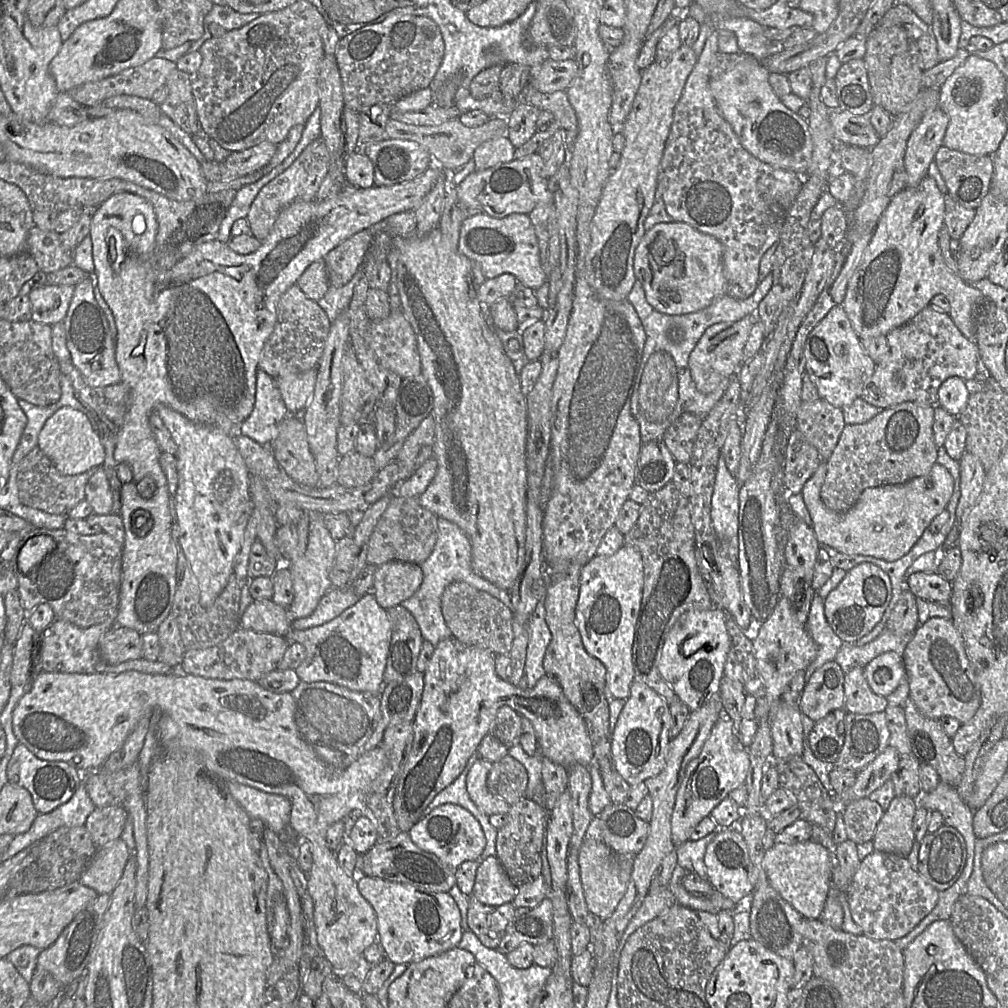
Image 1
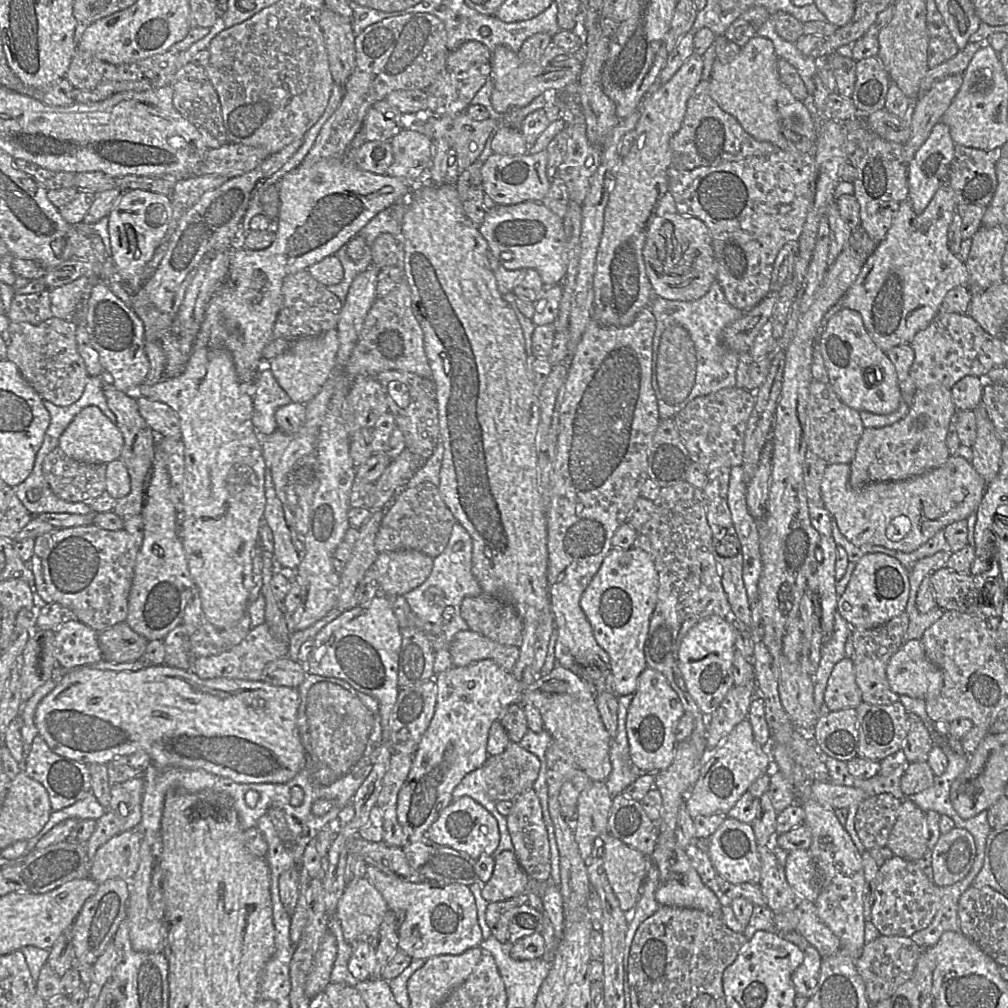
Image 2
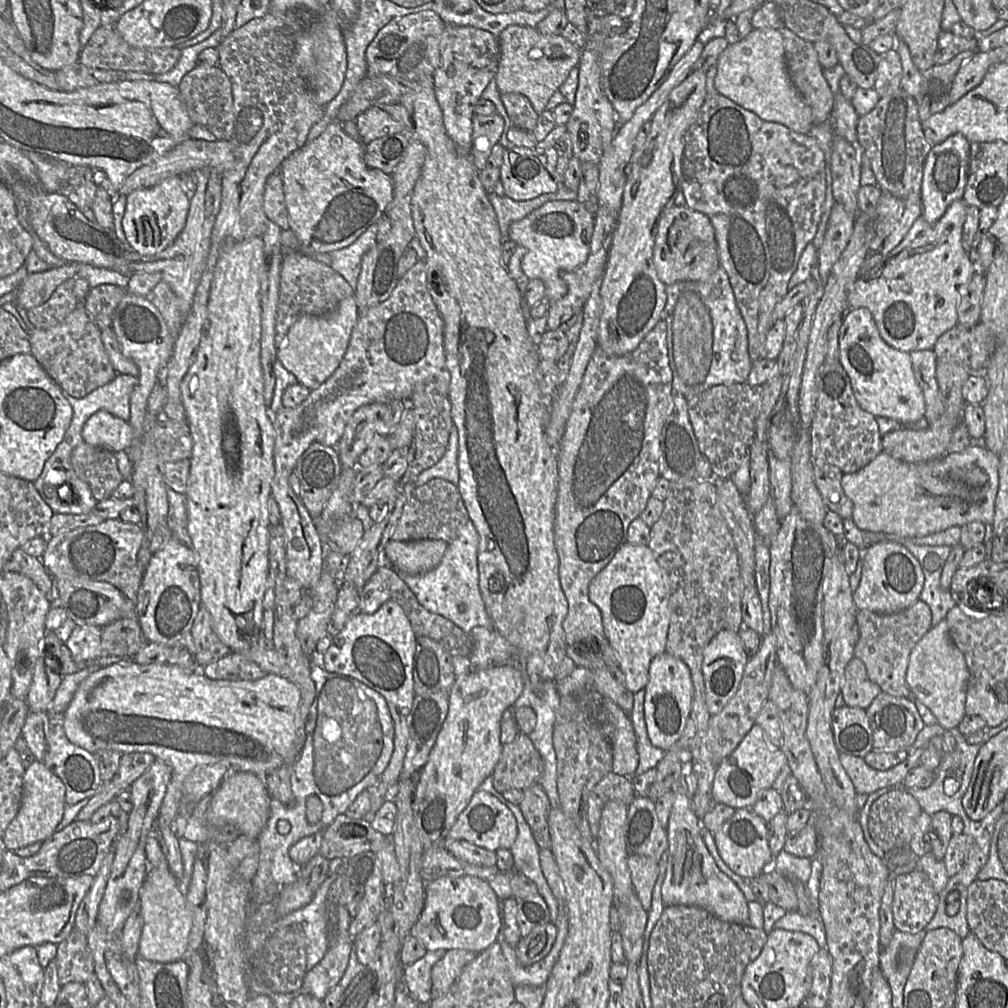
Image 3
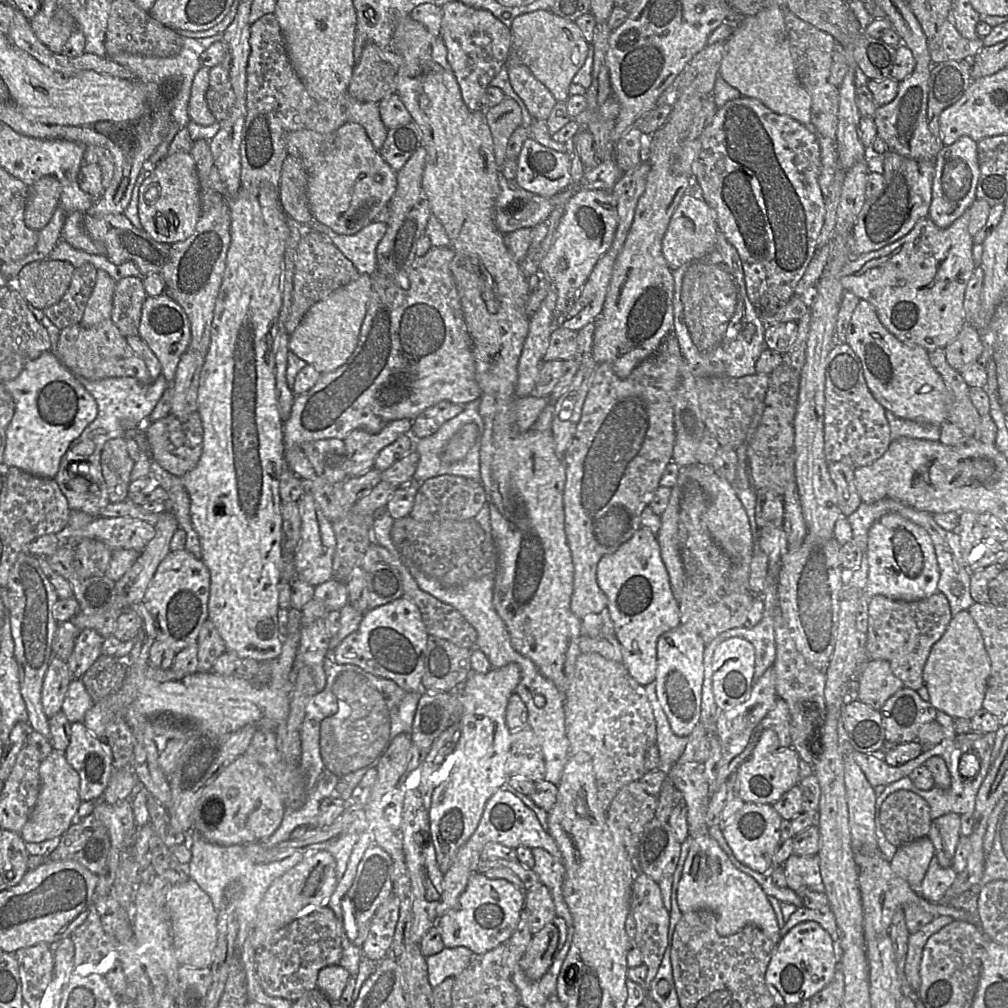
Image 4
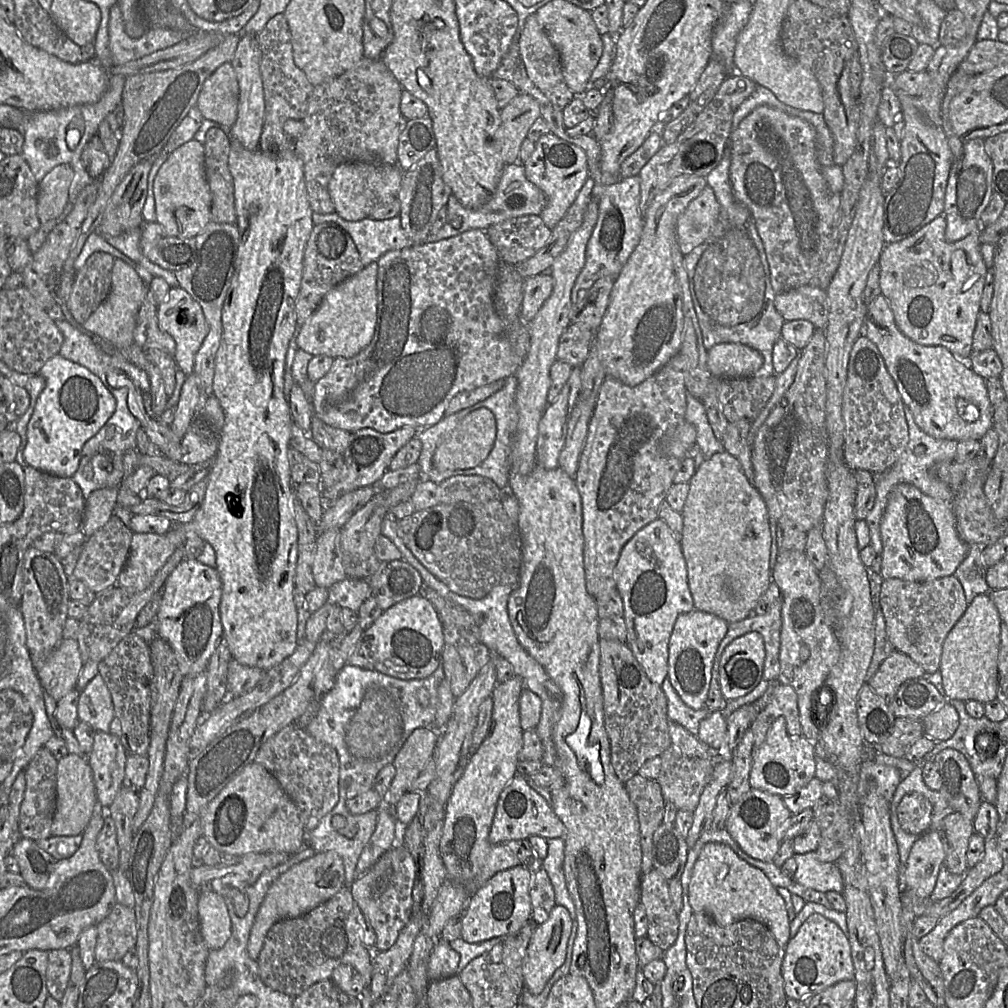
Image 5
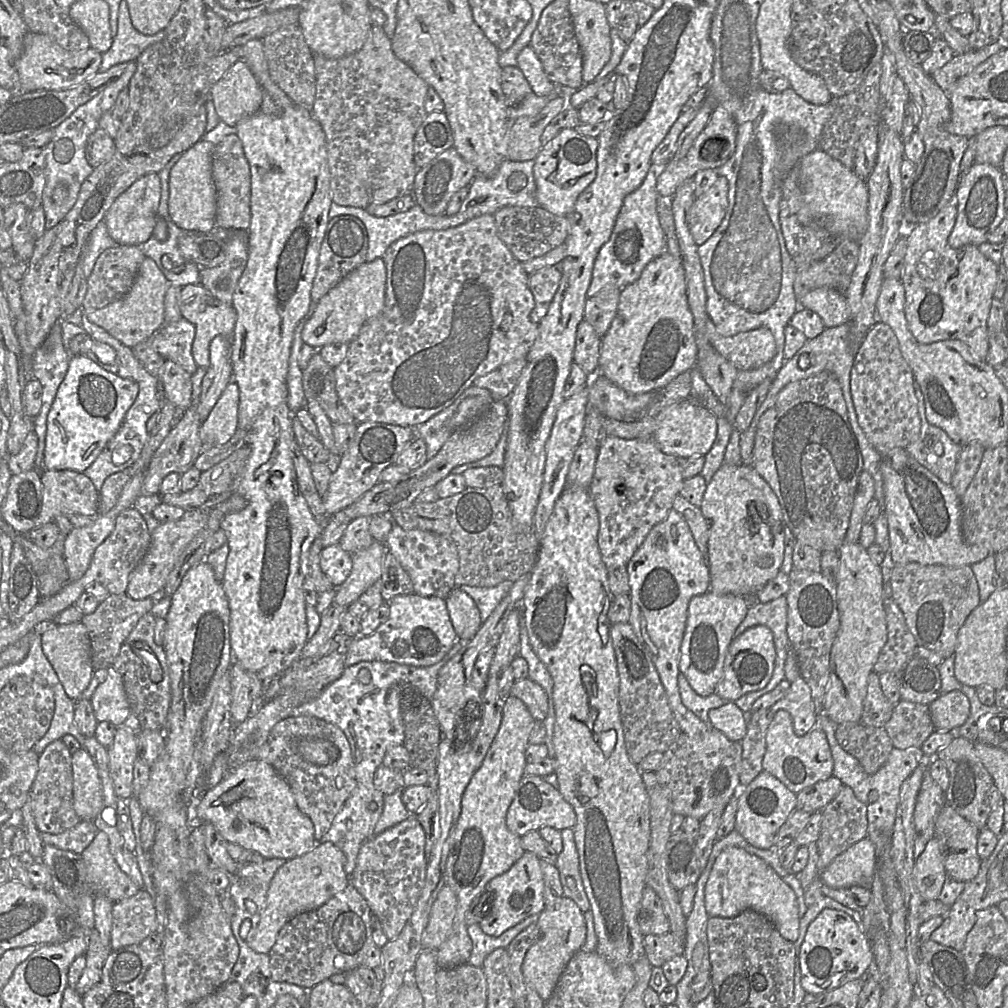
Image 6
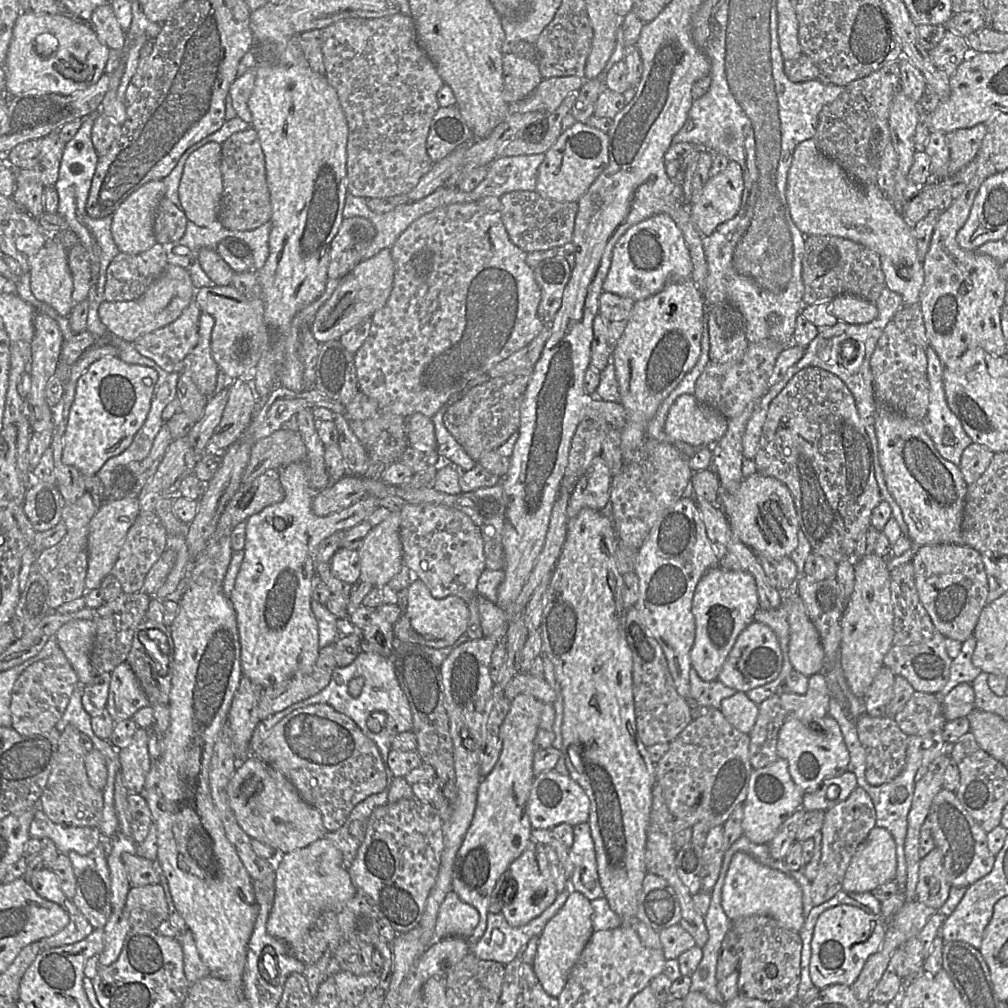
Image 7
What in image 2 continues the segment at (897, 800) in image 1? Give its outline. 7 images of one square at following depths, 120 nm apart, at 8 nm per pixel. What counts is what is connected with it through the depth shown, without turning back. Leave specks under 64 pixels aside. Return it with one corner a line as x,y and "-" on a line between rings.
904,797
886,847
894,855
916,862
928,850
928,838
925,812
908,797

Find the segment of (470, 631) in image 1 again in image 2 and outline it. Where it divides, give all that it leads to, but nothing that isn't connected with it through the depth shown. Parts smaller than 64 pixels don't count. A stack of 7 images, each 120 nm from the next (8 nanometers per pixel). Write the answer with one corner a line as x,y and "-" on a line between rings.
485,593
466,597
460,615
469,630
502,645
520,646
522,620
514,606
504,600

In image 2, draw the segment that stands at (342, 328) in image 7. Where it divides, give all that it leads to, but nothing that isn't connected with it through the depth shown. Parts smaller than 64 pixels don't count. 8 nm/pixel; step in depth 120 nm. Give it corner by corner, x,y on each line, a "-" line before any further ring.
336,328
316,337
296,342
288,351
266,363
292,402
306,405
336,369
339,338

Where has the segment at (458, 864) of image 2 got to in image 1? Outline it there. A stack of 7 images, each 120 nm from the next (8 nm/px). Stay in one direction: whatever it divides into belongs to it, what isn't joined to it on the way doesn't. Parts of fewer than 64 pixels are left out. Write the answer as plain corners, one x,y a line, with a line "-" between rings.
407,832
395,838
378,842
363,855
358,856
356,876
377,877
388,881
414,886
423,891
448,892
456,885
456,868
448,865
435,854
420,849

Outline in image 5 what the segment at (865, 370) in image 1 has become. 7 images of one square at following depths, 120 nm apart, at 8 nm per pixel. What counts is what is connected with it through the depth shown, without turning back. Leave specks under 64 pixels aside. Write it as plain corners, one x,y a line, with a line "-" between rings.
882,294
868,305
861,335
878,347
905,408
911,411
922,431
935,438
959,442
980,441
992,429
994,407
986,380
947,348
919,345
906,337
897,327
889,302

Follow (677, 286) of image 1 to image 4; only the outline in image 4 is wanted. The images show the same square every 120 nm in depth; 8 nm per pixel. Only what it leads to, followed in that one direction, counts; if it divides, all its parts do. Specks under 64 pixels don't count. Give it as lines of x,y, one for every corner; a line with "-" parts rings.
692,193
685,194
674,212
662,240
662,253
674,271
680,266
701,260
714,249
717,241
718,225
713,209
707,202

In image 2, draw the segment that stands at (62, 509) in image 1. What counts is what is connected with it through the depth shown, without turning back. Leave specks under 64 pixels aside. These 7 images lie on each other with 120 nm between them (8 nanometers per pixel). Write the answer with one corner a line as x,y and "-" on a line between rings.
60,448
47,454
42,463
49,487
64,501
89,503
106,489
106,464
76,461

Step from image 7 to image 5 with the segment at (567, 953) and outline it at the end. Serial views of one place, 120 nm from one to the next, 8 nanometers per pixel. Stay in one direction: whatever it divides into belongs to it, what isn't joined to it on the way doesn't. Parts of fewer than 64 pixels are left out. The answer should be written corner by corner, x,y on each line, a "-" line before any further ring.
556,905
548,920
535,929
522,962
525,988
530,993
540,994
554,972
565,962
571,930
572,919
570,913
560,905

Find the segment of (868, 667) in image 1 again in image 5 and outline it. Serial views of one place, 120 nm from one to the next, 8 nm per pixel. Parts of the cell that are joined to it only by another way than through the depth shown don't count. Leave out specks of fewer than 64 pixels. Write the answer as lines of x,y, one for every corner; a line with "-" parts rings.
988,594
976,596
947,634
940,660
939,672
947,699
988,703
997,696
997,657
1000,645
1000,617

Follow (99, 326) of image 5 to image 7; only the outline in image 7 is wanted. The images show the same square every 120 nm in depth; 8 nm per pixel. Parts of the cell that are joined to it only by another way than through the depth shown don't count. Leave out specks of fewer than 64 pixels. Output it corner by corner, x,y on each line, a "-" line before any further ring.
169,264
139,298
131,301
103,302
98,308
98,315
110,334
132,343
137,338
175,321
193,302
195,290
186,269

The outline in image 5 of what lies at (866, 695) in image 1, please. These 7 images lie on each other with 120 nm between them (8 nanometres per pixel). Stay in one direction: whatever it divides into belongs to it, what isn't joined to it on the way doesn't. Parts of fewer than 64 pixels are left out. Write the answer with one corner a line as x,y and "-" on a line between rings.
952,575
922,582
886,579
880,589
879,605
894,650
909,656
931,675
939,670
943,642
965,612
968,602
961,583

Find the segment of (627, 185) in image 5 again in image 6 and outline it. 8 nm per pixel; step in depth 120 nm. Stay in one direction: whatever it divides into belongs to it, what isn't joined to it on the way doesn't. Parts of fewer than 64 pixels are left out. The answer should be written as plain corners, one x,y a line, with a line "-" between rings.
671,156
671,158
667,161
667,162
660,162
658,164
653,164
651,165
645,179
643,180
642,184
633,192
631,192
630,194
628,194
624,200
623,200
623,204
622,207
620,209
620,212
617,216
613,231
611,233
611,236
609,238
609,240
601,247
601,249
599,250
599,253
597,255
597,258
595,260
594,263
594,267
593,267
593,272
592,272
592,279
591,279
591,283
589,285
588,291
587,291
587,296
588,298
591,296
594,296
595,294
597,294
601,289
605,288
605,287
616,287
618,289
623,289
624,287
626,287
629,284
634,283
641,275
642,271
644,270
644,268
647,266
647,264
653,260
654,258
658,257
659,255
661,255
663,252
665,252
667,250
667,239
666,239
666,235
661,227
660,224
660,220
659,220
659,215
658,215
658,210
657,210
657,190
656,190
656,183
657,183
657,178
659,177
659,175
663,172
663,170
666,167
666,164
674,157

